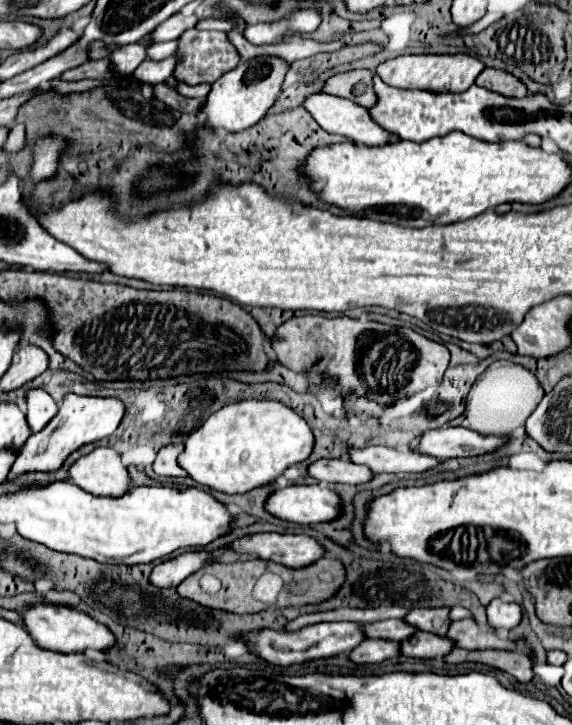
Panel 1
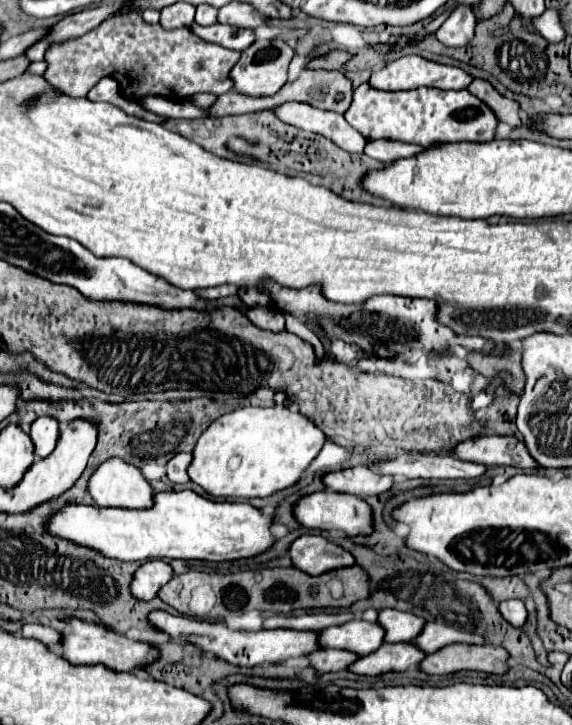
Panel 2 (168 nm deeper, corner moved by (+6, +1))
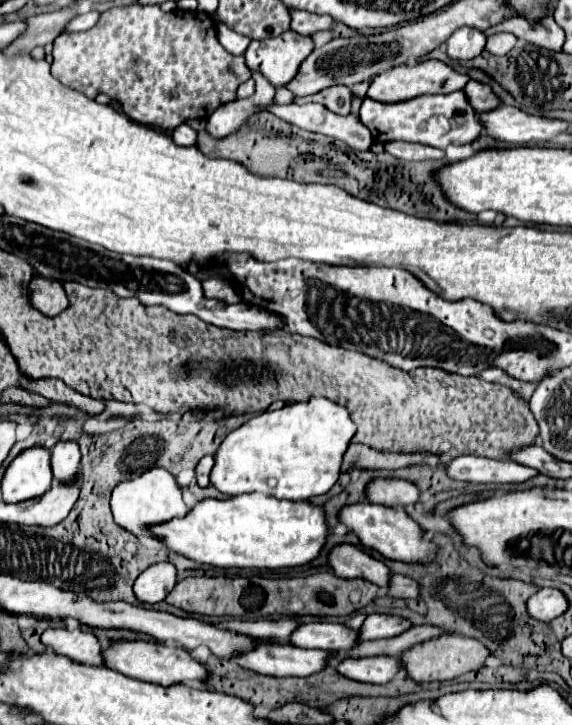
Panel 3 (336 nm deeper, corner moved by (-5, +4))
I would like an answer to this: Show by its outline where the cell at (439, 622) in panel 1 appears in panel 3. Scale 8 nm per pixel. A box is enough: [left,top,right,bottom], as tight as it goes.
[360,614,412,640]

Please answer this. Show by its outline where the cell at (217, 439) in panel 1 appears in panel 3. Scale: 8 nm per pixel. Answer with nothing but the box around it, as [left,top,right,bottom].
[210,398,356,500]

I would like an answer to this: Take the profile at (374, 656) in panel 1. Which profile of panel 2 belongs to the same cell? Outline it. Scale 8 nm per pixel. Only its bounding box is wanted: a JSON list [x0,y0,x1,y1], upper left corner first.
[307,649,357,675]

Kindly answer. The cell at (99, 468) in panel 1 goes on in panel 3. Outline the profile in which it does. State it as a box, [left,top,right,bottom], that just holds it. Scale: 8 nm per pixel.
[110,468,188,538]

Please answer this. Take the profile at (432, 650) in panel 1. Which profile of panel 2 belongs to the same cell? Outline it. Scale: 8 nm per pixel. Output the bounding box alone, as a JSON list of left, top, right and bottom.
[347,643,425,675]

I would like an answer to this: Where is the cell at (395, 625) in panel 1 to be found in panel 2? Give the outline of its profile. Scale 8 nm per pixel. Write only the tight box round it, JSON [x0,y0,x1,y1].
[317,619,385,655]

